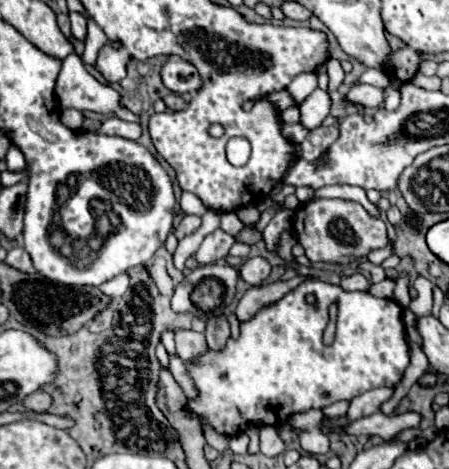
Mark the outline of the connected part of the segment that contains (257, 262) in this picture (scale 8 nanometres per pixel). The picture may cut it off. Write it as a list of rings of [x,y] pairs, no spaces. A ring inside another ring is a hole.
[[[251,258],[251,260],[243,262],[243,266],[239,268],[241,278],[243,278],[249,286],[261,286],[261,284],[267,280],[269,272],[271,272],[271,266],[269,266],[269,262],[263,260],[263,258]]]

